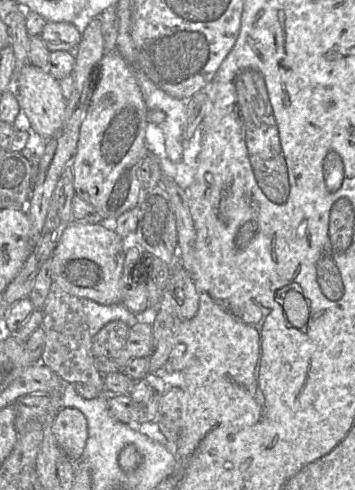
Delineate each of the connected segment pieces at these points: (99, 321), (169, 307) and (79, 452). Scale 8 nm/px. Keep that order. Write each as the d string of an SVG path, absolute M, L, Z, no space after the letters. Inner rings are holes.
M81 299L90 335L95 336L99 330L112 321L122 321L128 327L139 322L139 316L129 311L123 304L102 305L89 299Z
M184 268L171 269L158 311L174 311L179 319L190 320L198 312L199 293Z
M62 407L53 422L52 431L72 462L82 458L88 440L88 423L79 409Z

